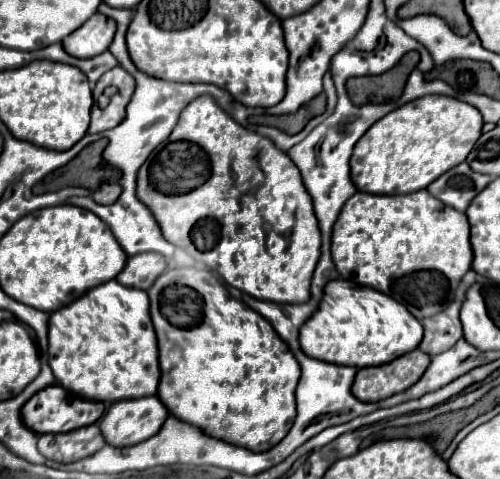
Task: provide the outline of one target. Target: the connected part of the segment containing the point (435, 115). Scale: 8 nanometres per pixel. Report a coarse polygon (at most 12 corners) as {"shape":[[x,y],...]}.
{"shape":[[423,96],[359,138],[361,192],[409,194],[461,164],[481,112]]}

